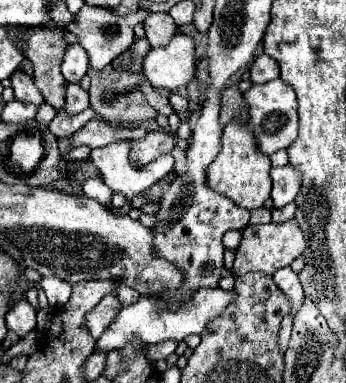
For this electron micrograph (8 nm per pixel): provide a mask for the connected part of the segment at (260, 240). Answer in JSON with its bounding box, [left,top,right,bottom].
[234,220,306,276]

